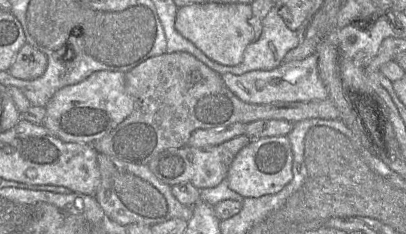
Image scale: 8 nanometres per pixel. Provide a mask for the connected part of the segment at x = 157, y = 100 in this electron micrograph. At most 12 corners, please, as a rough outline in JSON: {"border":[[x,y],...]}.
{"border":[[187,52],[125,73],[132,113],[92,145],[142,165],[238,122],[339,119],[329,98],[246,103]]}

